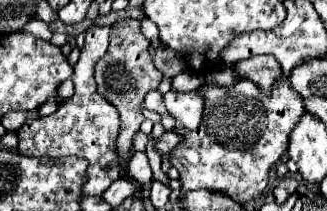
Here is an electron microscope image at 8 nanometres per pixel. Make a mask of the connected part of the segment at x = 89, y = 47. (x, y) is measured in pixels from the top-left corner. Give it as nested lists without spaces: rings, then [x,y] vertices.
[[[92,25],[86,31],[86,43],[82,47],[80,59],[78,59],[76,67],[74,67],[74,75],[72,75],[74,95],[70,99],[62,101],[58,105],[58,111],[54,111],[52,115],[38,117],[38,119],[28,119],[16,131],[16,135],[18,135],[18,147],[16,147],[16,151],[20,155],[26,155],[26,157],[80,157],[80,159],[86,159],[88,161],[88,169],[86,169],[86,181],[82,185],[82,193],[84,195],[102,195],[116,179],[120,179],[118,155],[116,155],[116,137],[118,137],[118,129],[120,129],[120,117],[118,117],[116,107],[112,107],[112,103],[108,103],[98,93],[96,81],[94,81],[94,65],[106,53],[108,33],[110,33],[110,27],[96,27],[96,25]]]

